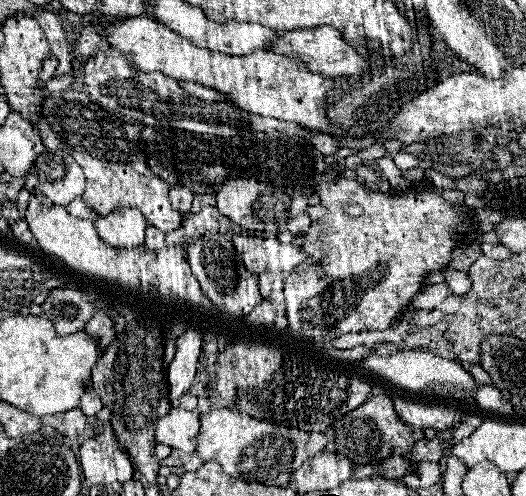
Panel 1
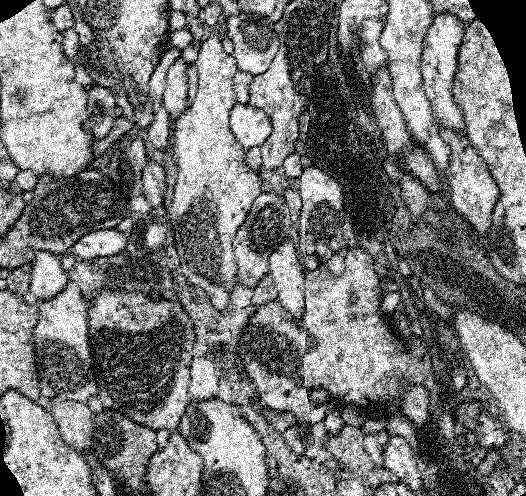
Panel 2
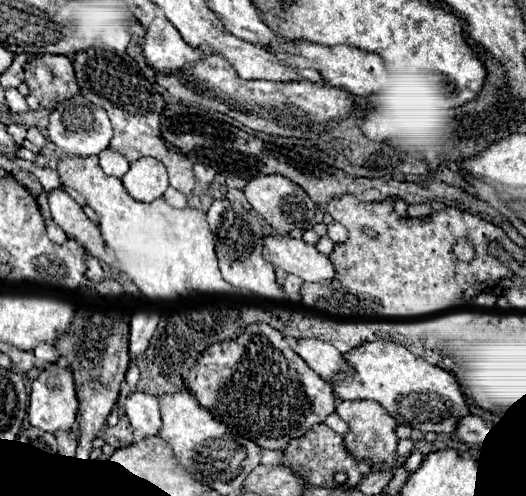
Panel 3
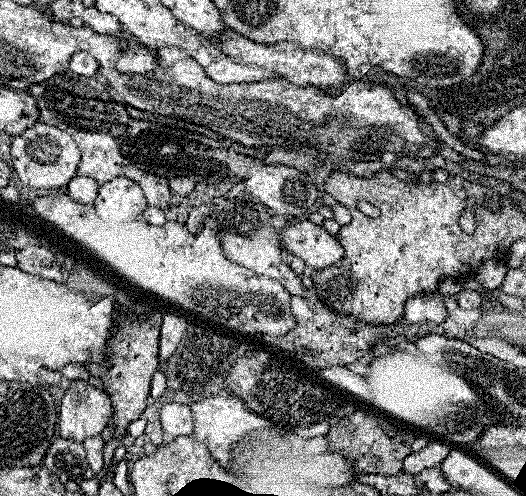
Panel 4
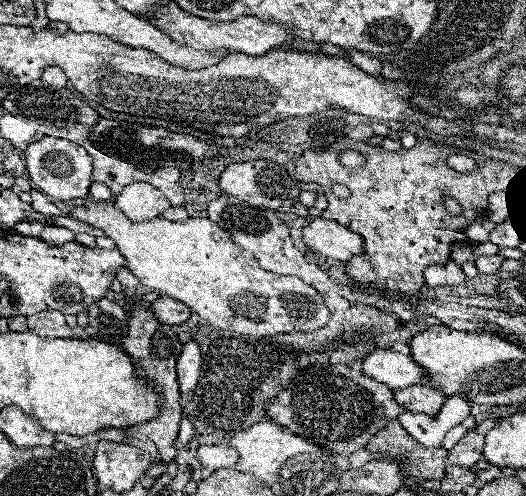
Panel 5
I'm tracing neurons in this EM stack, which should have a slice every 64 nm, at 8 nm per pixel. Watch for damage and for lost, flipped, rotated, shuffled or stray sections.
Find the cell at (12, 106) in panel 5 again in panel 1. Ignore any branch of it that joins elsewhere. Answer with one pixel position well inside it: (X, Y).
(110, 154)

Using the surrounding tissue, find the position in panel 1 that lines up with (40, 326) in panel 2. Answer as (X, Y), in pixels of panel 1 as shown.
(227, 461)

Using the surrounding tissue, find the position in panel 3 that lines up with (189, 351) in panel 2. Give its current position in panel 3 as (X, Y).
(282, 341)

